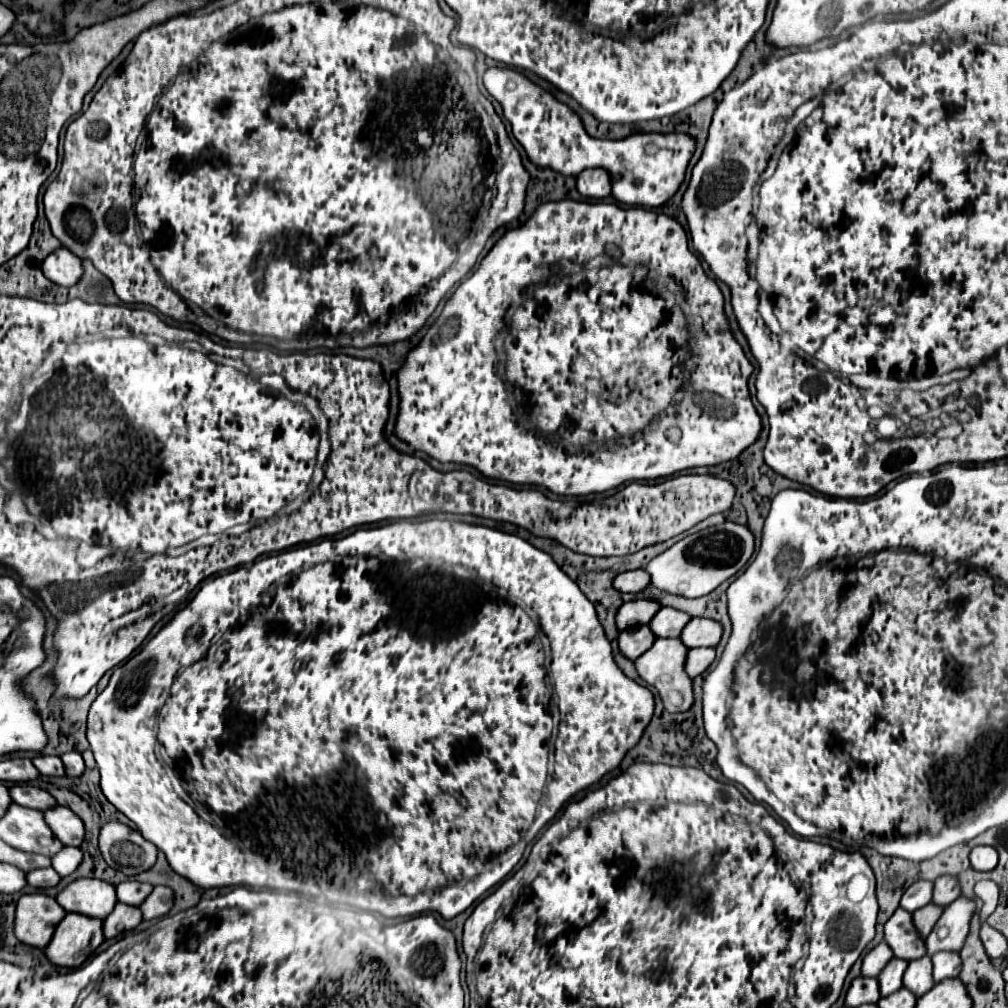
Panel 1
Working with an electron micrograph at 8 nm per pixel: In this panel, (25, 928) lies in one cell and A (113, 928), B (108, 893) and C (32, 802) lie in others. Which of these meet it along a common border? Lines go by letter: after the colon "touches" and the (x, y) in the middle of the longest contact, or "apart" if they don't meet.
A: apart
B: touches (60, 905)
C: apart

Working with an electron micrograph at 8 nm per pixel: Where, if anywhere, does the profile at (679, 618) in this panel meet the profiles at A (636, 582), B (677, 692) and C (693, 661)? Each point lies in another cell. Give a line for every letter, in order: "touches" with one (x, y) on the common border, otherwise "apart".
A: apart
B: touches (667, 637)
C: apart

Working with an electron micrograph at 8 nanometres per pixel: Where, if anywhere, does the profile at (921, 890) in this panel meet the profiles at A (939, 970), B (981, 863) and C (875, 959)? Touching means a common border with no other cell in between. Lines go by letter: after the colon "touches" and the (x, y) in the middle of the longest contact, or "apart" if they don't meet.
A: apart
B: apart
C: apart

